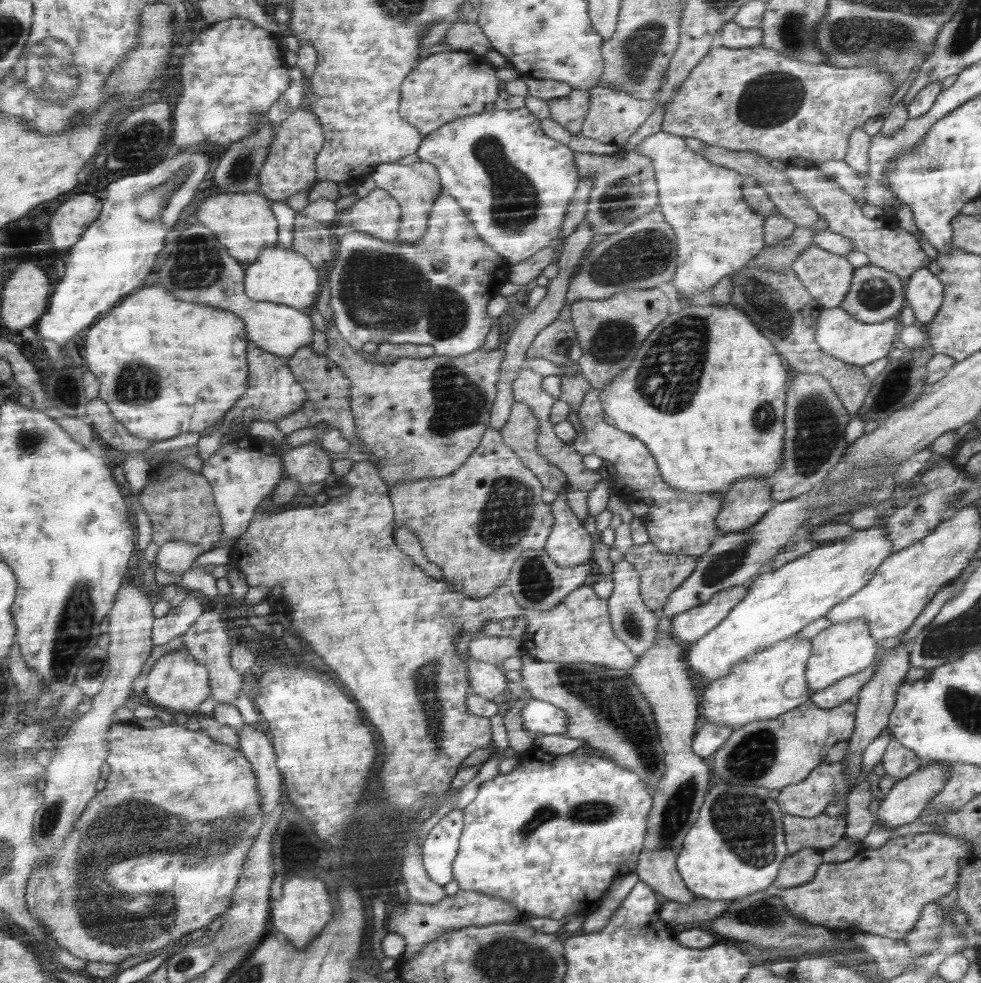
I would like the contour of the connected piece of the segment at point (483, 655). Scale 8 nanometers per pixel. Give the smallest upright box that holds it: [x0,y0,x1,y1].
[468,635,522,664]

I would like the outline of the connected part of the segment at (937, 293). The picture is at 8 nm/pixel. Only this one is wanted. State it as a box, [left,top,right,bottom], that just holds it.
[905,268,944,326]

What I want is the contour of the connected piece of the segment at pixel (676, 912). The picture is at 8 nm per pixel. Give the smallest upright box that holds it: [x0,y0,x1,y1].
[662,897,730,925]

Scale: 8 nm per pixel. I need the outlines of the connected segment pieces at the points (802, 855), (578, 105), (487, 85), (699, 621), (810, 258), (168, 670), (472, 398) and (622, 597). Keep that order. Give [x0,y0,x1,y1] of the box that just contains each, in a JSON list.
[[772,847,822,890],[548,89,591,134],[398,50,502,138],[671,583,750,644],[791,244,854,309],[146,649,213,712],[324,322,504,490],[607,558,660,660]]

